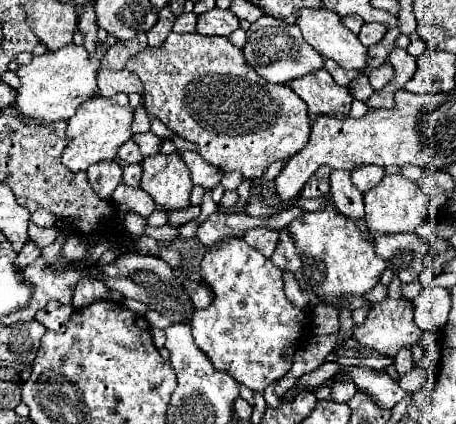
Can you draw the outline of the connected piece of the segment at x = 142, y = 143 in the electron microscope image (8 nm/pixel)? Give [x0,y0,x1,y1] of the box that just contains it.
[132,131,162,157]

